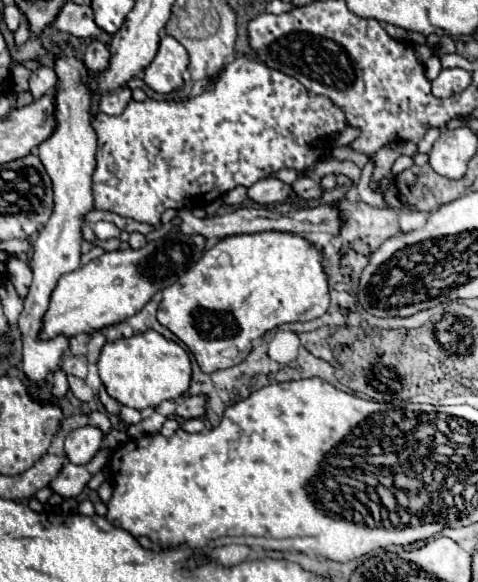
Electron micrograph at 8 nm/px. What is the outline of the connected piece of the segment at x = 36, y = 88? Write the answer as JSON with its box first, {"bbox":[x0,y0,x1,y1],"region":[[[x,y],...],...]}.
{"bbox":[30,67,58,99],"region":[[[38,67],[30,75],[30,93],[34,95],[34,99],[40,99],[42,95],[48,95],[54,91],[56,81],[58,79],[52,67]]]}

